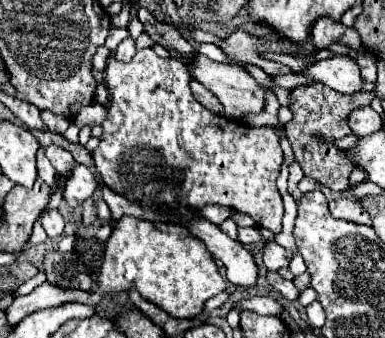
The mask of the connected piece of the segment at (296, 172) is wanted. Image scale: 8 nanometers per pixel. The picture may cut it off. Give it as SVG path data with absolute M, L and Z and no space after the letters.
M295 161L289 166L288 191L292 197L298 201L303 196L298 190L298 182L304 177L303 171L299 164Z

